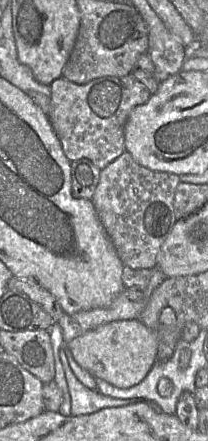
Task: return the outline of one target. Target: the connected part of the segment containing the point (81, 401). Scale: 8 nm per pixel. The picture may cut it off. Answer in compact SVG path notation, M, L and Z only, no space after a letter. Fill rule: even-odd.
M64 348L59 350L60 361L64 369L70 397L71 415L80 416L97 412L103 408L121 407L134 403L145 403L157 412L162 412L161 407L154 401L145 398L120 399L108 397L97 390L84 386L72 372Z

